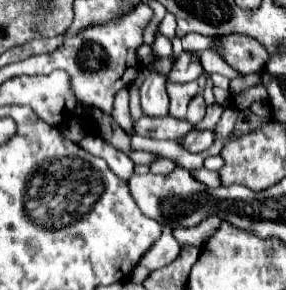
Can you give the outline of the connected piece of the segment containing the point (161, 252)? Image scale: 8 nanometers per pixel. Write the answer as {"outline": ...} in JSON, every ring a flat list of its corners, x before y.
{"outline":[[163,228,161,238,159,238,159,240,151,246,151,250,143,256,141,264,147,266,149,270,159,270,161,266,167,266,169,262,173,262,179,252,181,252,179,244,175,242,175,238,173,238,171,234,165,234,165,228]]}

